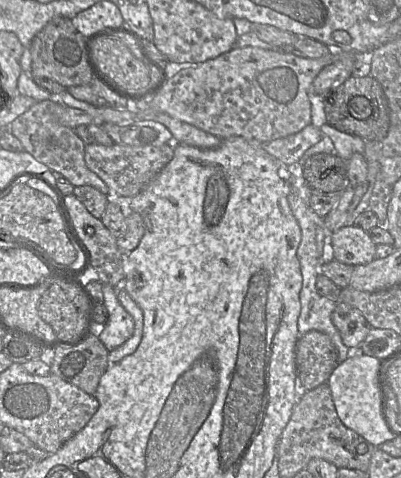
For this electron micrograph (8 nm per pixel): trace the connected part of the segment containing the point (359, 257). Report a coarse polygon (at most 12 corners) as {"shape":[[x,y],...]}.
{"shape":[[354,225],[330,235],[334,260],[366,265],[376,259],[369,233]]}

